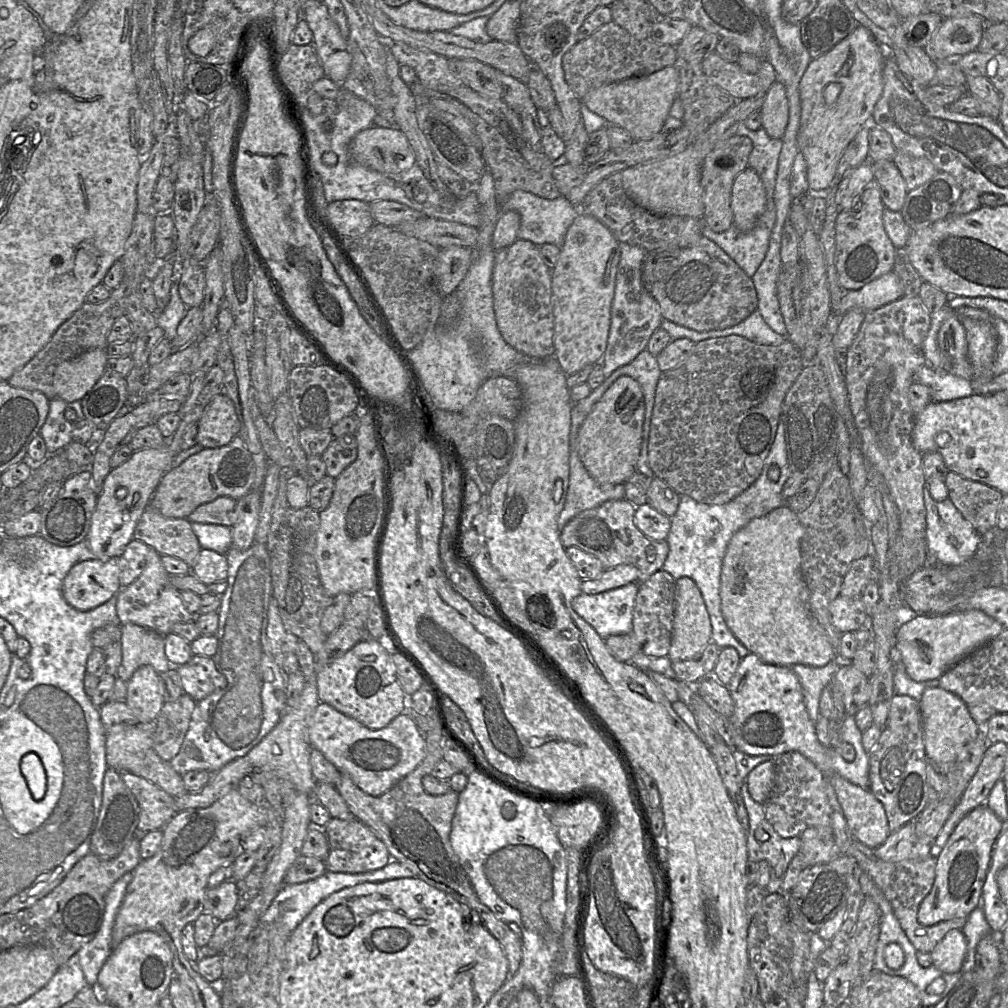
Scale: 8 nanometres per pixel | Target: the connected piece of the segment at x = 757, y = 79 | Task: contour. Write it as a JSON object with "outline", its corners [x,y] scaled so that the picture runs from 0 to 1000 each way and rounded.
{"outline":[[[706,51],[695,61],[698,73],[730,99],[759,93],[770,80],[766,63],[758,59],[748,73],[738,71],[731,62],[721,62]]]}

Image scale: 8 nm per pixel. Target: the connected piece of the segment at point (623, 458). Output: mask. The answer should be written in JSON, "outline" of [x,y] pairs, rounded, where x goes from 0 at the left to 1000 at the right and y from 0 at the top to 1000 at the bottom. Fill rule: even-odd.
{"outline":[[[615,373],[588,403],[574,425],[573,449],[583,469],[594,479],[615,480],[632,466],[632,455],[636,445],[640,401],[634,380],[625,373]]]}

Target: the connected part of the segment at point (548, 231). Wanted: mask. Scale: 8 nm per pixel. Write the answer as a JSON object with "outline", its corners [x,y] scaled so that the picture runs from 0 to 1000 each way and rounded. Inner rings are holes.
{"outline":[[[519,188],[510,189],[496,202],[496,210],[511,208],[516,212],[516,225],[513,235],[537,244],[540,241],[557,243],[562,230],[575,211],[574,203],[568,203],[560,193],[551,197],[541,197]]]}

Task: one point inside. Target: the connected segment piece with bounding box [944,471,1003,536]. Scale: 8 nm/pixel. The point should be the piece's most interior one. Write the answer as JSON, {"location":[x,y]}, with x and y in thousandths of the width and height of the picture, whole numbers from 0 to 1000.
{"location":[970,499]}

